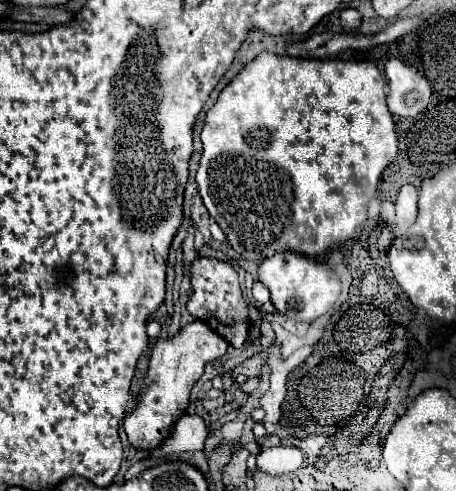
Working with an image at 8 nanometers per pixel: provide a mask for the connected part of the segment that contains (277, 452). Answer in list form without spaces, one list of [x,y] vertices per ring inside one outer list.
[[[275,446],[275,448],[261,448],[257,456],[257,468],[269,474],[285,474],[293,472],[301,466],[303,454],[299,448],[285,448],[285,446]]]

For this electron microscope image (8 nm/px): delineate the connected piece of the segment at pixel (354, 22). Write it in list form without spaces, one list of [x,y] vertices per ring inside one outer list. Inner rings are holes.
[[[343,10],[343,14],[341,14],[341,24],[343,24],[343,28],[345,30],[349,30],[349,32],[353,32],[353,30],[357,30],[359,26],[361,26],[361,14],[357,12],[357,10]]]

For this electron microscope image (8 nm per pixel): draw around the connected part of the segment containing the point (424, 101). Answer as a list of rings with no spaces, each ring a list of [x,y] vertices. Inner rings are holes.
[[[387,60],[385,78],[387,78],[387,106],[395,116],[411,118],[423,112],[431,98],[431,86],[425,76],[401,60]]]

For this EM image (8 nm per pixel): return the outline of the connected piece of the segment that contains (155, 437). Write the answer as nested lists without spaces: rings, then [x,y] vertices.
[[[195,320],[187,328],[181,328],[181,332],[173,338],[159,340],[153,346],[145,386],[139,394],[139,406],[123,420],[123,428],[129,442],[133,442],[135,448],[143,450],[157,448],[167,438],[173,422],[185,414],[189,406],[189,392],[203,374],[205,364],[215,358],[221,358],[225,352],[227,340],[215,334],[205,322],[199,320]]]

